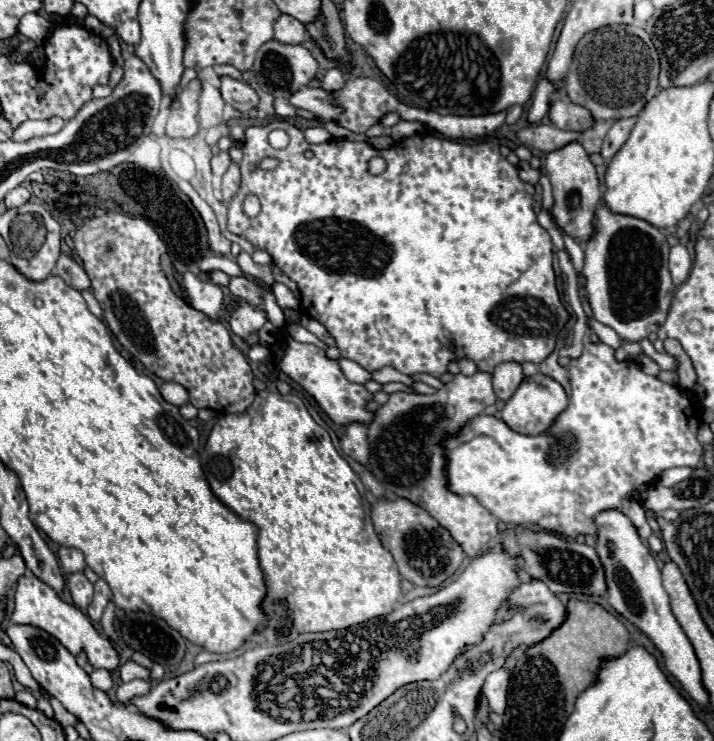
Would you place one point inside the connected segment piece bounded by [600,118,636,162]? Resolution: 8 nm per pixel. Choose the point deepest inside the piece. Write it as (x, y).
(618, 134)

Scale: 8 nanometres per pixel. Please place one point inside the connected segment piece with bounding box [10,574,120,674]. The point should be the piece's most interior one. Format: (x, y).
(37, 604)

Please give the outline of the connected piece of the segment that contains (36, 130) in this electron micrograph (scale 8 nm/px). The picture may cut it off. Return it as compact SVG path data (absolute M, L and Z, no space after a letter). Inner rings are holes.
M48 118L48 120L28 120L22 126L18 126L12 134L14 142L26 142L32 140L36 136L46 136L46 134L54 134L64 126L64 120L60 118Z

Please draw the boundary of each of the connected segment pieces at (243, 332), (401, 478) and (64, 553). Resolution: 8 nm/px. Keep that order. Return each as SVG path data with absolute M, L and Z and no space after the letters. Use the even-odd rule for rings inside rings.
M242 302L240 308L230 316L230 328L236 336L246 338L252 332L258 332L266 324L266 312L254 308L252 304Z
M458 374L452 382L428 396L410 392L390 394L388 402L374 412L372 420L368 422L370 472L392 494L426 508L426 512L430 512L438 524L450 530L452 538L468 556L476 556L478 550L498 534L498 522L474 496L458 496L448 488L444 440L458 434L474 416L494 402L496 396L490 374Z
M62 546L62 548L58 550L58 560L60 560L62 572L66 572L66 574L82 572L84 566L86 566L84 554L82 554L78 548L66 548L66 546Z

